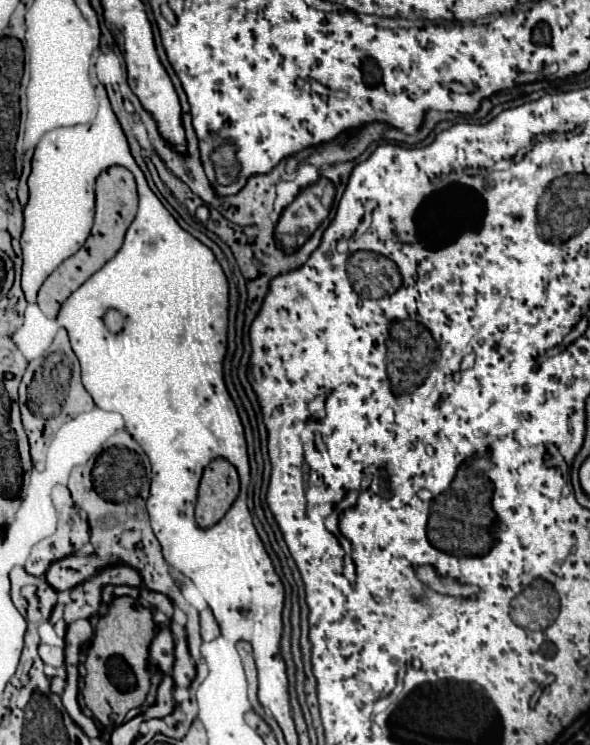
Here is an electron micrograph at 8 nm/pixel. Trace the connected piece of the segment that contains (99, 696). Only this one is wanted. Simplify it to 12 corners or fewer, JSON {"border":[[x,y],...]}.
{"border":[[117,597],[85,661],[83,699],[105,727],[151,689],[151,611]]}

